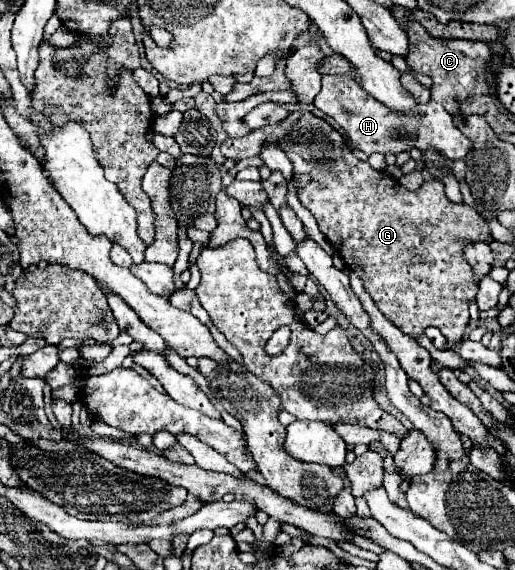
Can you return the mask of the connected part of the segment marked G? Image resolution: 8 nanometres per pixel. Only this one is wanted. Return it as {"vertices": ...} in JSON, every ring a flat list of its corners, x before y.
{"vertices":[[293,111,277,125,267,125,243,137,227,139,221,143,221,153,227,159,241,161,259,155,267,143,273,143,287,153,297,177,311,177,305,187,297,187,301,205,313,213,321,233,341,255,343,263,363,279,383,315,413,339,423,335,427,327,437,327,447,343,459,343,469,325,469,301,477,295,477,281,473,267,463,259,463,245,469,241,489,243,493,239,483,217,479,217,469,205,449,201,445,185,439,179,425,181,417,191,409,191,385,171,375,171,367,161,361,161,351,153,345,145,345,137,335,127,309,111]]}

